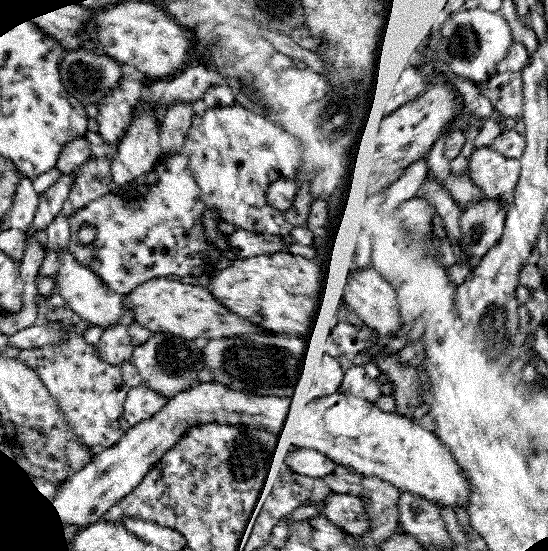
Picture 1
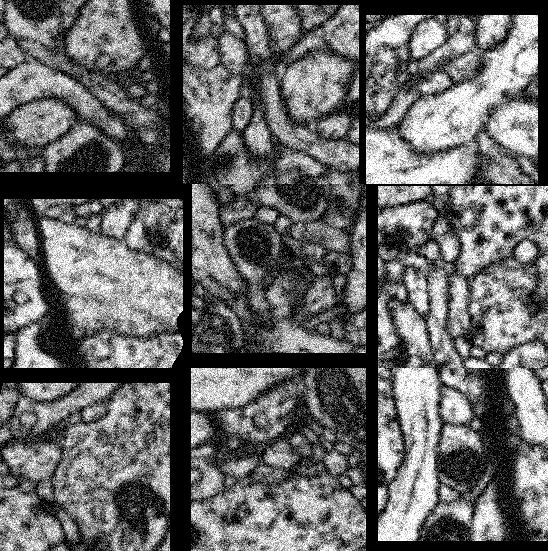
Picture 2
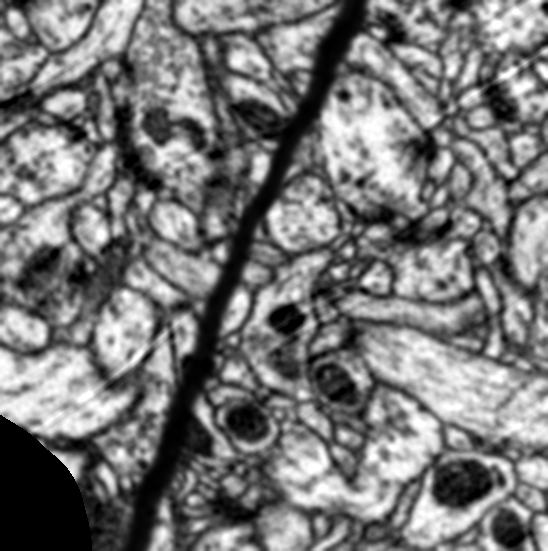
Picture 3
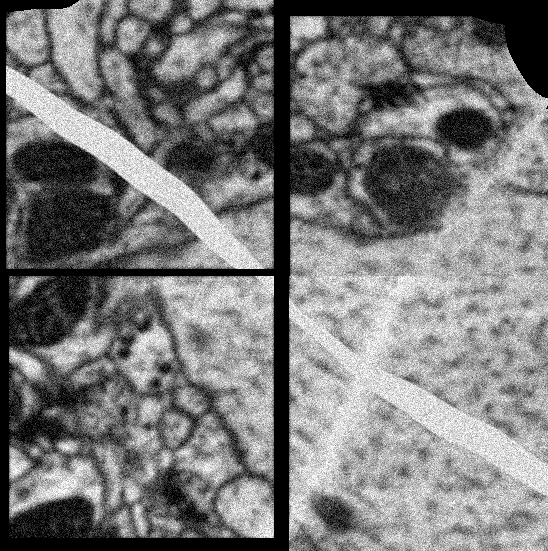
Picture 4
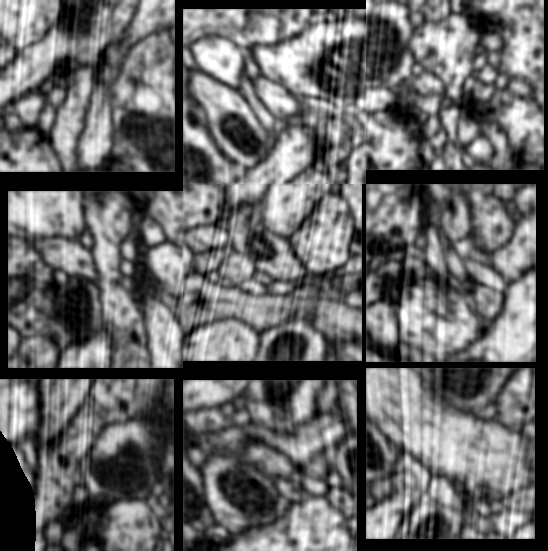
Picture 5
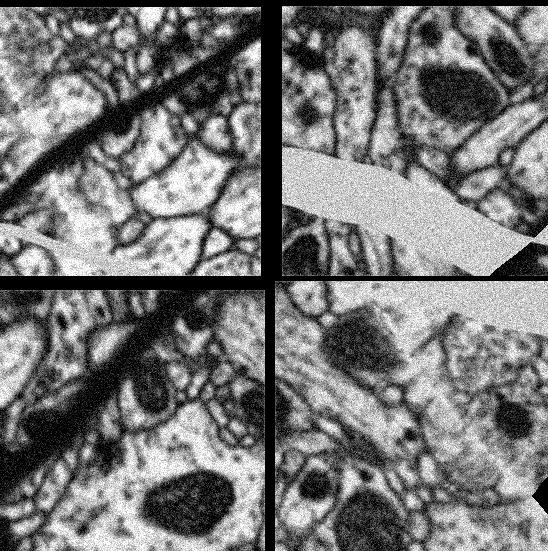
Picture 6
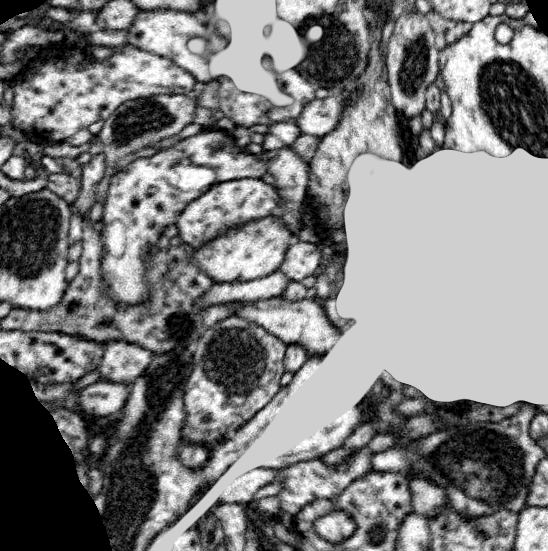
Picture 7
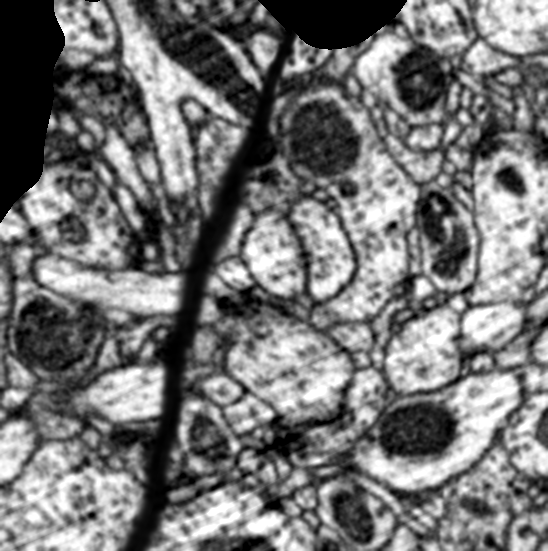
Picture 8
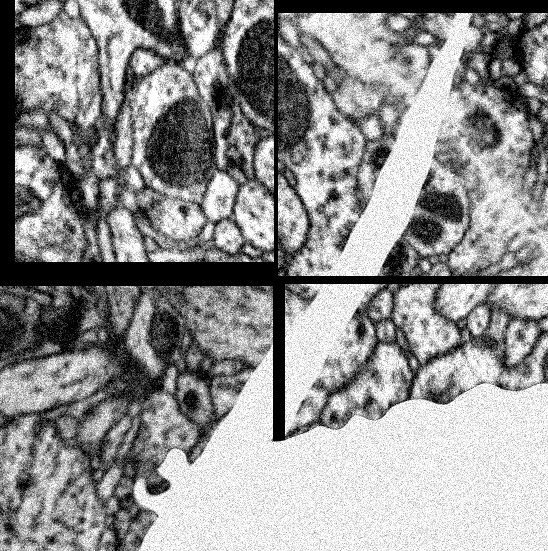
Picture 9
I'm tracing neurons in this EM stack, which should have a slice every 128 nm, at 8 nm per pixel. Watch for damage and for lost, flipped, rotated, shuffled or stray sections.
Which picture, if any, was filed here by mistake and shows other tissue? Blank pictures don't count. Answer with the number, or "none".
4

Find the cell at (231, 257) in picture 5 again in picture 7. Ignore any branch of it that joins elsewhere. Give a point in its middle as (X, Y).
(301, 261)

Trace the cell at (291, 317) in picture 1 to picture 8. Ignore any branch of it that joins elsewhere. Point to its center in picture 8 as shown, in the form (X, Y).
(331, 257)

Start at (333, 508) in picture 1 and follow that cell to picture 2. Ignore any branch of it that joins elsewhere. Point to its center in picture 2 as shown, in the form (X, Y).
(430, 33)

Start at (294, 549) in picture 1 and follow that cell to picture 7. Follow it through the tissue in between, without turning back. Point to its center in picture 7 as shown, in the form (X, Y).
(378, 500)

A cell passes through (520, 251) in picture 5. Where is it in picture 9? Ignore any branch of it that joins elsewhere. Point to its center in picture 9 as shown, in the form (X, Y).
(455, 299)

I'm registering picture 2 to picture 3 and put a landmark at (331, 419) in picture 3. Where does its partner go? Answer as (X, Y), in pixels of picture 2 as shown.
(330, 243)

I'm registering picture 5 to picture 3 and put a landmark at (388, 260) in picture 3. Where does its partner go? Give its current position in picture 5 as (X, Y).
(386, 292)

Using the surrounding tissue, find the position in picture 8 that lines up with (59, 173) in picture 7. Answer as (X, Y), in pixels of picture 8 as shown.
(443, 136)

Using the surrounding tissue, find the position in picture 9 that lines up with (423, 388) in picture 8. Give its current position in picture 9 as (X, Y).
(438, 348)

